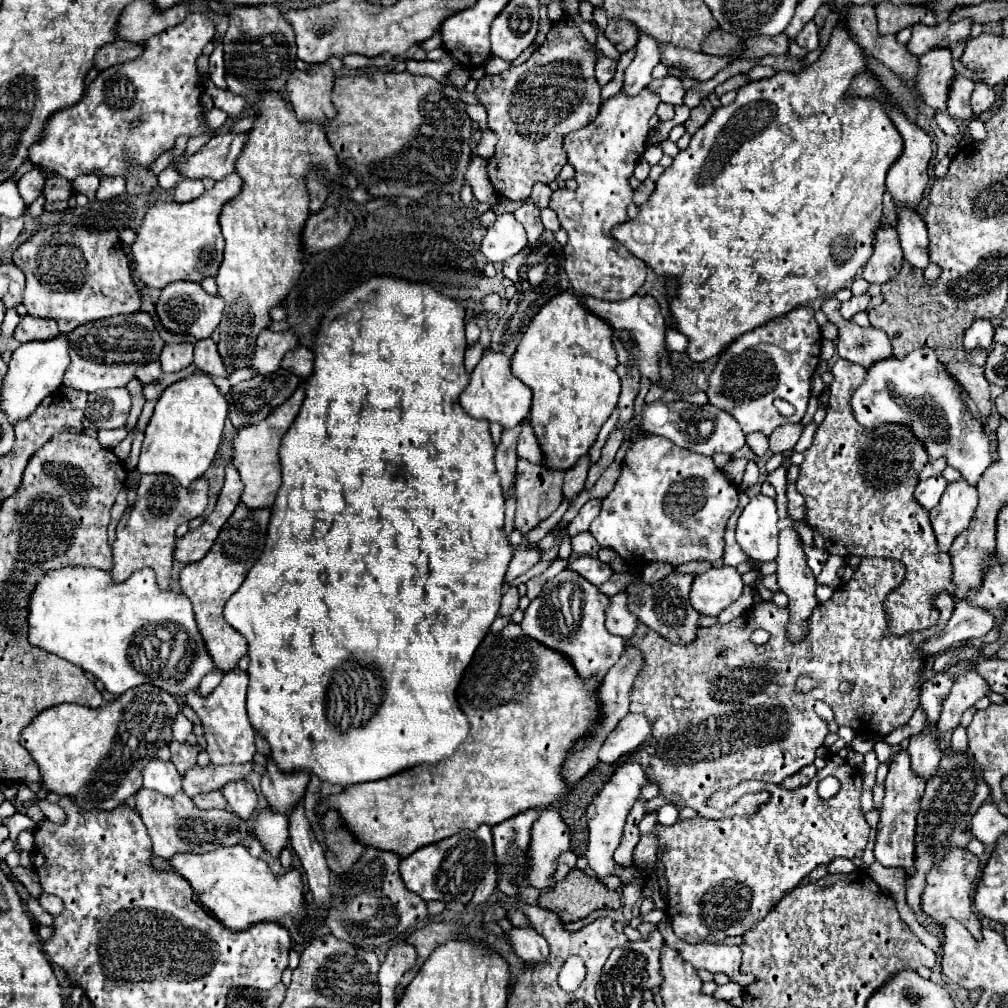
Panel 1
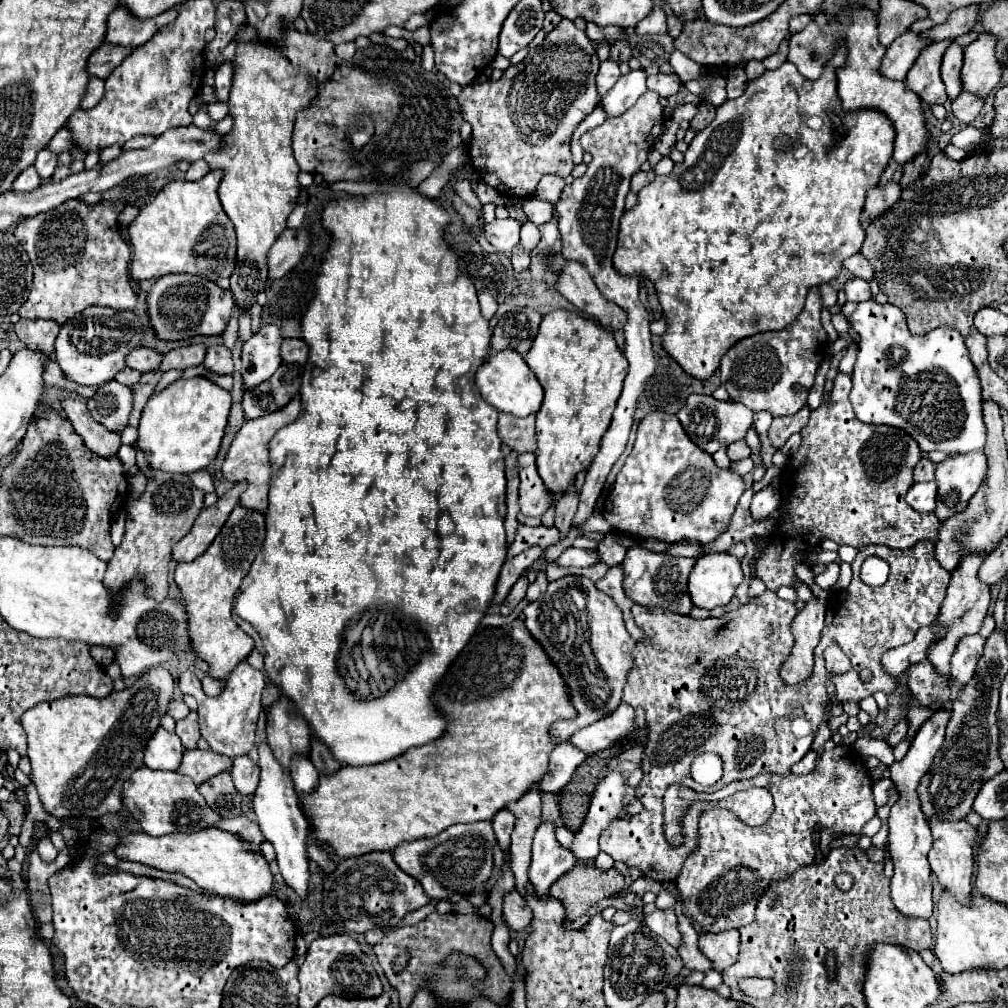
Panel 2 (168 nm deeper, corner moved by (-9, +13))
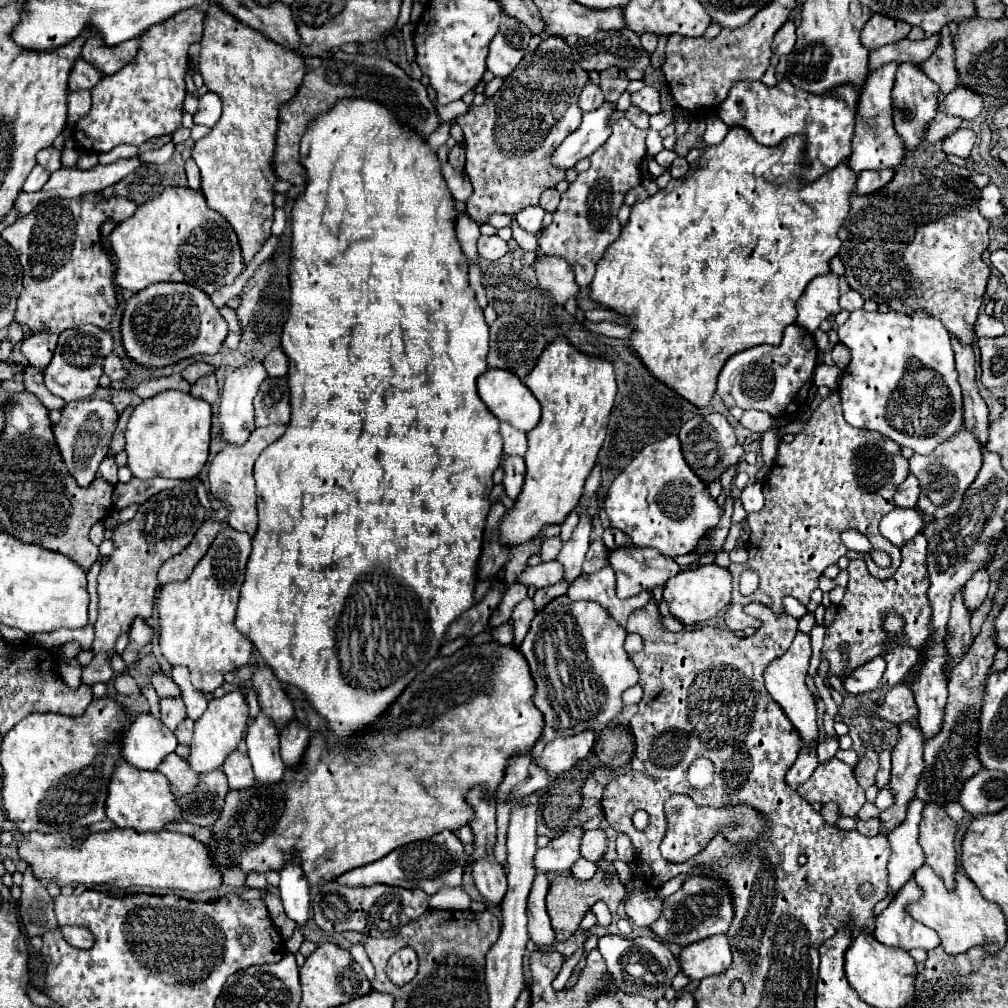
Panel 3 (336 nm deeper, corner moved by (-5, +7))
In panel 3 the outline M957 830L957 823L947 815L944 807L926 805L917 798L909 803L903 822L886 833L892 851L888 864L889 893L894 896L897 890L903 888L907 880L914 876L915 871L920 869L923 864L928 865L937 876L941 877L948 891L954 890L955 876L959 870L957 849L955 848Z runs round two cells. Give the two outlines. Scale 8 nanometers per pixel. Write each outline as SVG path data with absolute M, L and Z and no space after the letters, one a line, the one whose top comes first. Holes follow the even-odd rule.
M914 799L909 803L903 822L886 833L892 851L888 864L888 888L892 896L924 864L924 851L918 842L923 809L921 800Z
M924 804L918 842L924 851L924 864L941 877L948 891L955 888L958 873L957 823L947 815L944 807Z

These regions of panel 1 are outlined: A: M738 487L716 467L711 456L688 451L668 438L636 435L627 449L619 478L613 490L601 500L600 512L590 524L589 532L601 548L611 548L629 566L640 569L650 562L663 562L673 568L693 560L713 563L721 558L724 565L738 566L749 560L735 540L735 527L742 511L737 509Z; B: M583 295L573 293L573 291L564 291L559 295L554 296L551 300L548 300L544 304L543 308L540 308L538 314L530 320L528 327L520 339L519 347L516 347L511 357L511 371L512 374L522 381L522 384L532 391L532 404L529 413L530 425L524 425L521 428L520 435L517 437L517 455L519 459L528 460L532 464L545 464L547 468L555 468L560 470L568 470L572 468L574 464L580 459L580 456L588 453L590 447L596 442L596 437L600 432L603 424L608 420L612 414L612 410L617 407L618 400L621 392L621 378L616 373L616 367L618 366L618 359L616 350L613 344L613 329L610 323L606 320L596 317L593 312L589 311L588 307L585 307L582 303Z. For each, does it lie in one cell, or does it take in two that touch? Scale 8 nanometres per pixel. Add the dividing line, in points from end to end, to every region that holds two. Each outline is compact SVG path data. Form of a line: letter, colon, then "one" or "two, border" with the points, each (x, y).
A: two, border (736, 508), (727, 519), (725, 525), (723, 557)
B: two, border (530, 424), (543, 452), (545, 463)

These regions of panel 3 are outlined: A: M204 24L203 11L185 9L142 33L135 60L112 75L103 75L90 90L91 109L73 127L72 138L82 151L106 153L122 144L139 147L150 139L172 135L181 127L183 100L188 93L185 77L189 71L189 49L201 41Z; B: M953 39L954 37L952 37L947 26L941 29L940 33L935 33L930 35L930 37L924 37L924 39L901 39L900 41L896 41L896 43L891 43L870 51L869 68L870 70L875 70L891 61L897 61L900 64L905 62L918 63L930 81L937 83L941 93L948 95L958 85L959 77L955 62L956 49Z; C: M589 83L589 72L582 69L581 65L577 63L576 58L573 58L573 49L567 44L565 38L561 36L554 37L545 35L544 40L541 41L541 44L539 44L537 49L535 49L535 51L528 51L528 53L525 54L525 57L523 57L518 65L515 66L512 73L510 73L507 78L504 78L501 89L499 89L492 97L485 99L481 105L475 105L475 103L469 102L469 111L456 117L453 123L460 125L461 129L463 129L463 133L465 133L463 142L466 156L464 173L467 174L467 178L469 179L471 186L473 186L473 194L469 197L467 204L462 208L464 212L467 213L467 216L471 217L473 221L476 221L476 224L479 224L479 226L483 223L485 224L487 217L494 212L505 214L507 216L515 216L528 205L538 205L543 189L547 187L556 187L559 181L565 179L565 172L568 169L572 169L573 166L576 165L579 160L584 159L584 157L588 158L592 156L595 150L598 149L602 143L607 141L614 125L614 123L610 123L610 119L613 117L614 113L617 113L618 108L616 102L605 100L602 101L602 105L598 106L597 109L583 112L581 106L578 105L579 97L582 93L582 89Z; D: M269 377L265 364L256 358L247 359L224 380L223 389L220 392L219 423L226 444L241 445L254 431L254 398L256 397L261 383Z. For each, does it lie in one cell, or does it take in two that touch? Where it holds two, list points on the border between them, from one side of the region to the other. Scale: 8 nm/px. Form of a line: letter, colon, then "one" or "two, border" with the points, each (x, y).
A: one
B: two, border (940, 33), (939, 43), (920, 64)
C: two, border (584, 112), (579, 126), (559, 145), (551, 158), (556, 165), (567, 169)
D: one

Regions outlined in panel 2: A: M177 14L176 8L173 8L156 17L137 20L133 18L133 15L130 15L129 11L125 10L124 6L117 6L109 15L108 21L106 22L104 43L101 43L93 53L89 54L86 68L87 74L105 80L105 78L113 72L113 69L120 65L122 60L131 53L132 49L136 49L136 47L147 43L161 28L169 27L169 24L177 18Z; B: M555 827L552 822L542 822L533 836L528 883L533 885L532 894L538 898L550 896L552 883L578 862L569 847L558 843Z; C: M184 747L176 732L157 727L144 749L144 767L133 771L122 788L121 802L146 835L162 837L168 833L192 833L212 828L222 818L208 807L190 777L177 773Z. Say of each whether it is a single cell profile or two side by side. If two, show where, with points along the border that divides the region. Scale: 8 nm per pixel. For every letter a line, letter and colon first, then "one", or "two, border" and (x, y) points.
A: two, border (104, 42), (118, 45), (132, 48)
B: one
C: two, border (144, 766), (160, 769), (176, 772)

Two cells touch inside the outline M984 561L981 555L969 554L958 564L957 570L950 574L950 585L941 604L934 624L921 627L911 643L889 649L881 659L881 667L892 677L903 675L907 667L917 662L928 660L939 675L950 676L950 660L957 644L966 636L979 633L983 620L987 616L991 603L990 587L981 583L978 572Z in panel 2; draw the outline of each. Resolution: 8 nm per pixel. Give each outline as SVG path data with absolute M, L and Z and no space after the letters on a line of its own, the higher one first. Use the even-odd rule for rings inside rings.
M969 554L958 564L957 570L950 574L950 585L941 604L935 626L942 628L942 634L934 640L928 649L928 661L932 663L935 672L939 675L950 676L950 660L953 657L957 644L966 636L979 633L983 620L987 616L991 603L990 587L981 583L978 572L984 561L981 555Z
M931 624L921 627L911 643L889 649L881 659L881 667L892 677L903 675L907 667L928 660L928 649L942 634L942 628Z

